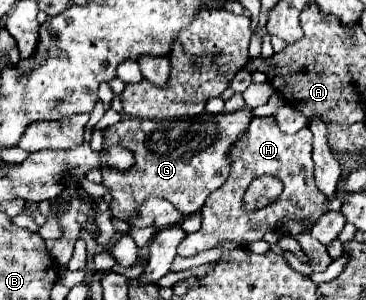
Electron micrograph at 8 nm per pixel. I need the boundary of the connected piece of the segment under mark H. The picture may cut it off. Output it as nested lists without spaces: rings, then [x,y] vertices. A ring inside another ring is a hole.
[[[253,118],[247,136],[239,142],[237,148],[233,148],[233,166],[231,174],[225,180],[221,188],[209,194],[207,202],[201,208],[203,216],[203,226],[199,232],[187,234],[187,238],[179,244],[177,252],[179,256],[195,256],[203,250],[211,250],[223,242],[235,242],[239,246],[247,246],[255,240],[261,240],[265,232],[269,230],[279,230],[287,220],[295,222],[309,222],[311,230],[321,214],[325,214],[327,208],[327,198],[317,190],[315,178],[313,178],[313,134],[309,128],[299,130],[293,136],[287,136],[279,130],[275,124],[275,118]],[[257,176],[277,176],[283,182],[283,194],[277,198],[277,202],[269,204],[265,210],[257,212],[245,212],[243,210],[243,194]]]

